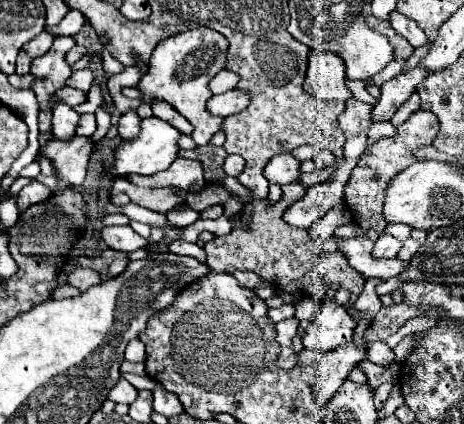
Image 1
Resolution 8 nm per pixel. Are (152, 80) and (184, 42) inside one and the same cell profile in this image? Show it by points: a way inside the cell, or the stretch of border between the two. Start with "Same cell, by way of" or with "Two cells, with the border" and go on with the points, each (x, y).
Same cell, by way of (167, 59)

